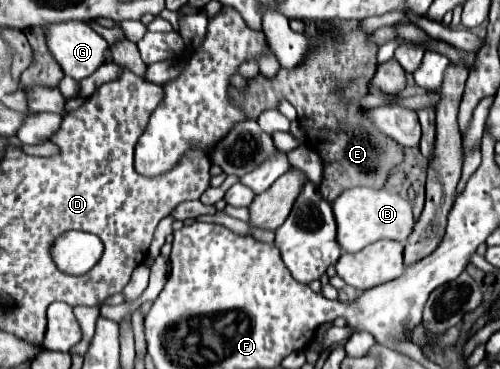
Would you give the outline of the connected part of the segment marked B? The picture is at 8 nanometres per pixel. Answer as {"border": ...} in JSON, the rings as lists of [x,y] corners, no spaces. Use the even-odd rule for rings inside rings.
{"border":[[[349,188],[331,206],[337,220],[337,240],[343,252],[357,252],[381,238],[405,244],[415,226],[411,202],[387,188]]]}

